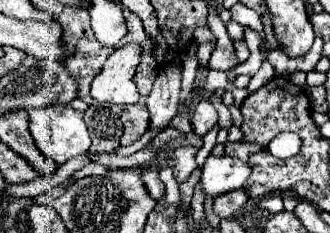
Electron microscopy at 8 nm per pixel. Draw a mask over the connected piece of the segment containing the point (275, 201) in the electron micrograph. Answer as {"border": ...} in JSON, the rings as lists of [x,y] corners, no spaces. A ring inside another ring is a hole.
{"border":[[[274,194],[274,196],[266,196],[260,200],[260,208],[268,210],[270,214],[276,214],[276,212],[282,212],[284,210],[284,204],[282,204],[282,196],[280,194]]]}

